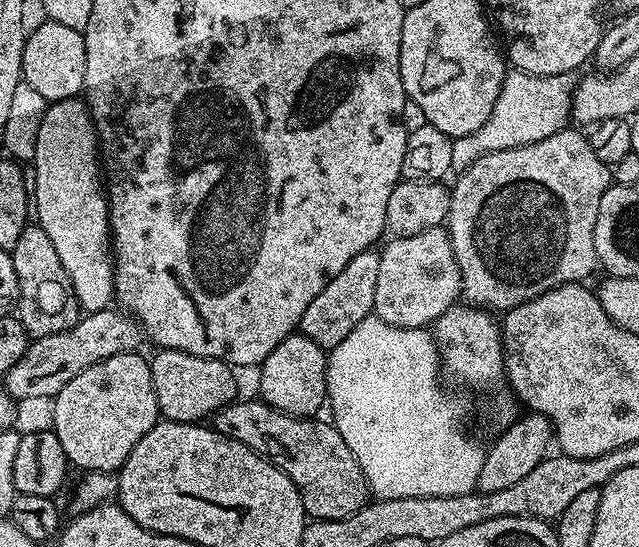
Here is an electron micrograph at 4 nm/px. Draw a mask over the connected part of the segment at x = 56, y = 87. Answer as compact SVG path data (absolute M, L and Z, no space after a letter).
M48 18L42 21L34 32L32 29L25 37L21 79L35 90L35 94L43 94L47 102L80 97L85 91L87 74L87 50L82 29L63 26L63 22Z

